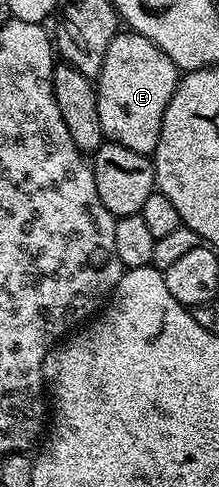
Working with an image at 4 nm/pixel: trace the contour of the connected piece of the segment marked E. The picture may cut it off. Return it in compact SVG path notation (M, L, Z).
M119 31L113 36L107 47L101 74L95 78L99 123L103 123L106 138L114 141L116 145L131 147L131 151L136 153L152 155L158 152L163 115L175 95L178 80L177 64L163 51L159 51L159 47L155 47L155 43L151 43L151 39L132 31Z

